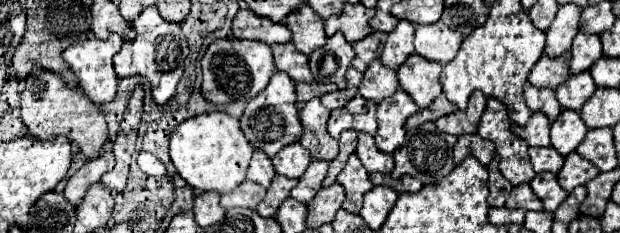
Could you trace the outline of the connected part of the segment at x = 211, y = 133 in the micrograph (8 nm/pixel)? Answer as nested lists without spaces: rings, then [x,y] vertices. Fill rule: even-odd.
[[[220,110],[188,118],[170,134],[170,158],[178,174],[196,190],[214,190],[220,194],[232,192],[246,180],[252,152],[254,148],[242,134],[238,118]]]

